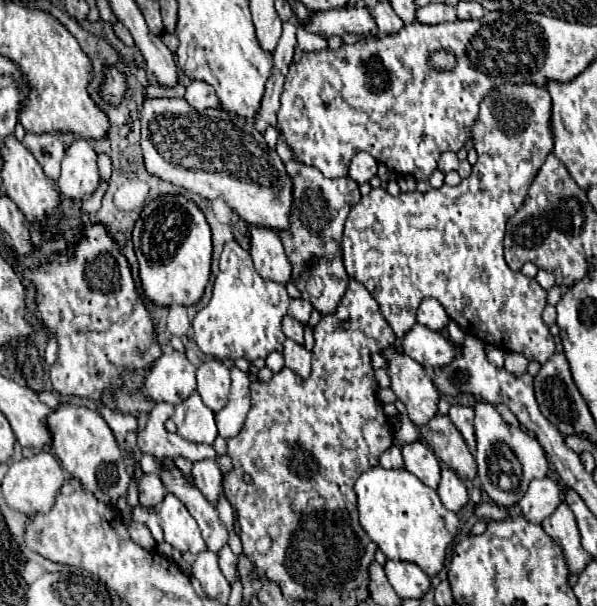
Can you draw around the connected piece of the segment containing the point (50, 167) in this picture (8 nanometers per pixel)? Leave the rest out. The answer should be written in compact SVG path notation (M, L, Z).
M29 132L29 134L25 134L23 144L27 144L27 148L33 152L39 166L43 168L45 176L55 184L59 191L58 178L61 171L61 158L65 154L65 144L61 142L61 138L53 132L43 132L43 134Z

